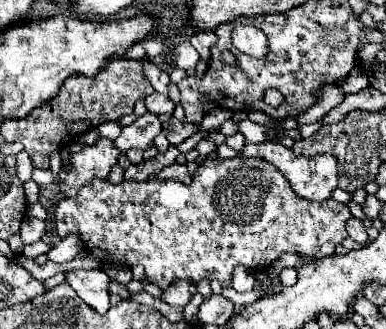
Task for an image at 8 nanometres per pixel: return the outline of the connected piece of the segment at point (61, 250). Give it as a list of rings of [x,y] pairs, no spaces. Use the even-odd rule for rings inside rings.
[[[72,234],[72,236],[60,240],[56,246],[52,246],[46,256],[48,256],[48,260],[52,260],[52,262],[68,262],[68,260],[72,260],[78,252],[82,252],[82,240],[80,240],[76,234]]]

